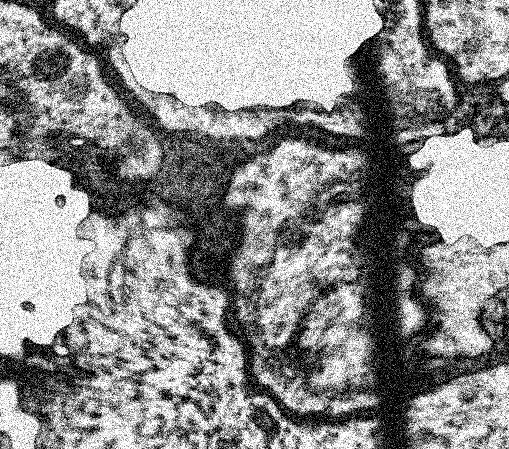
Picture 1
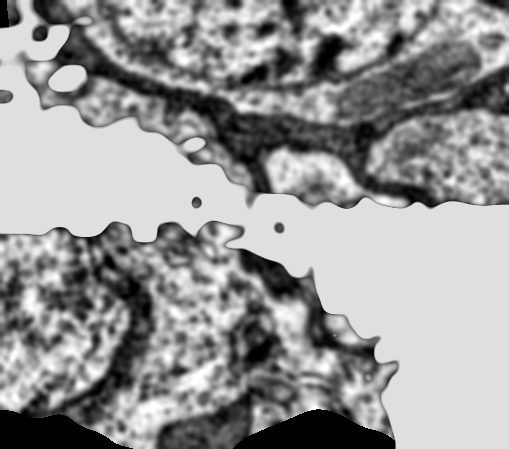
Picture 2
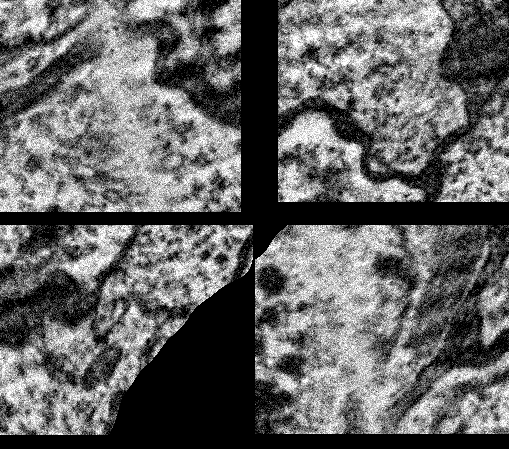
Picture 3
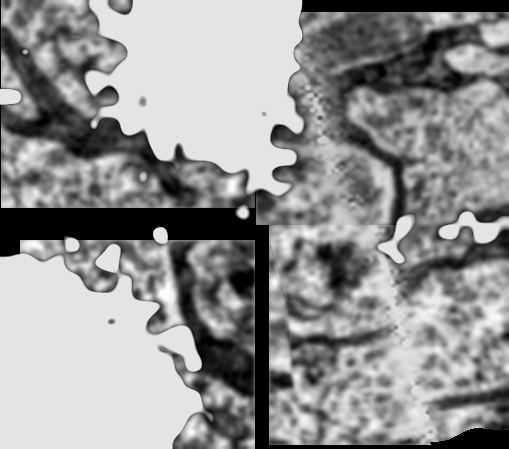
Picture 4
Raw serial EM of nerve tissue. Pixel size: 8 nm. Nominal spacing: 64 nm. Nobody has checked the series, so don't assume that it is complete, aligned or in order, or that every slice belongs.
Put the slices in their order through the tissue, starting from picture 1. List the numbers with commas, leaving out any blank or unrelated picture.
1, 4, 3, 2

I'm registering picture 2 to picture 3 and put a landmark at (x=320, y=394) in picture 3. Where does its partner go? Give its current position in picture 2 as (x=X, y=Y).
(x=262, y=20)

